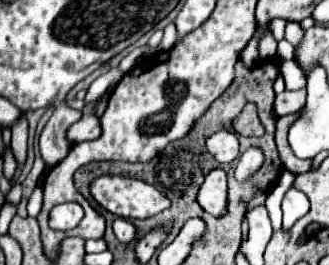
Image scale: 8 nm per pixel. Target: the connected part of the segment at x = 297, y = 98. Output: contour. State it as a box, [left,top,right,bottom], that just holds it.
[275,88,305,116]

